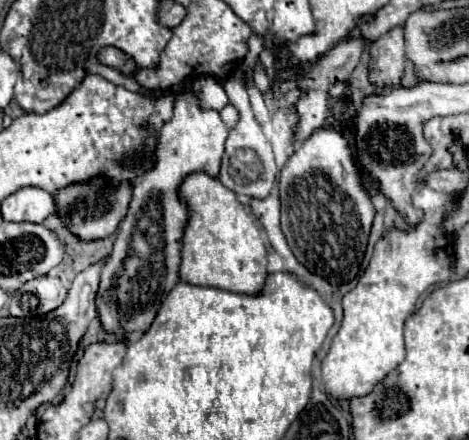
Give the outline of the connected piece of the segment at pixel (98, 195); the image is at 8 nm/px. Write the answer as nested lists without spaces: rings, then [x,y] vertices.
[[[91,177],[89,181],[67,185],[53,193],[55,199],[55,211],[59,217],[63,217],[65,227],[81,241],[95,241],[111,237],[117,231],[117,225],[127,213],[129,201],[131,201],[133,185],[131,181],[121,181],[119,185],[111,185],[107,177]]]

